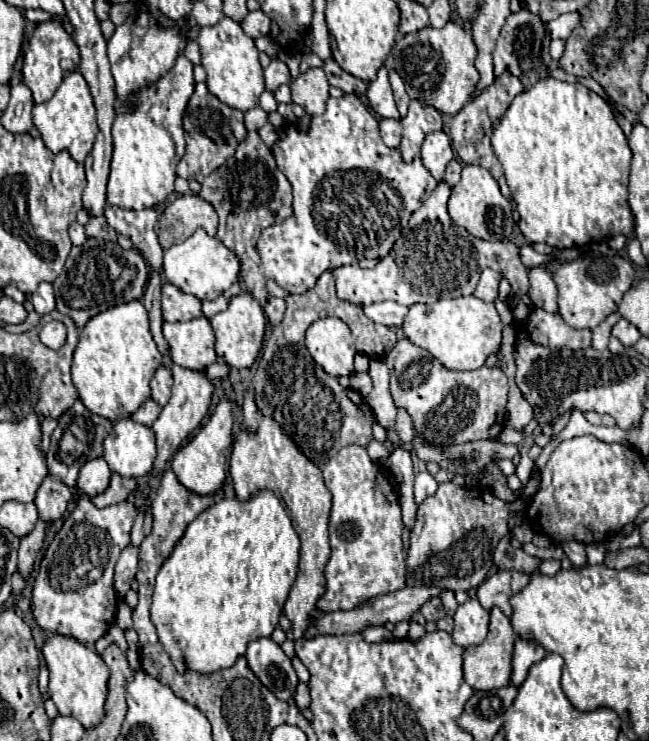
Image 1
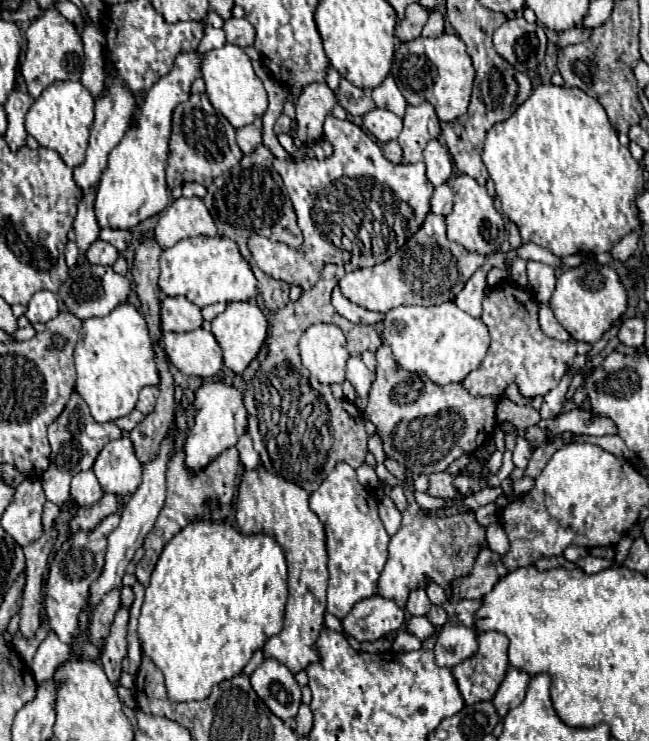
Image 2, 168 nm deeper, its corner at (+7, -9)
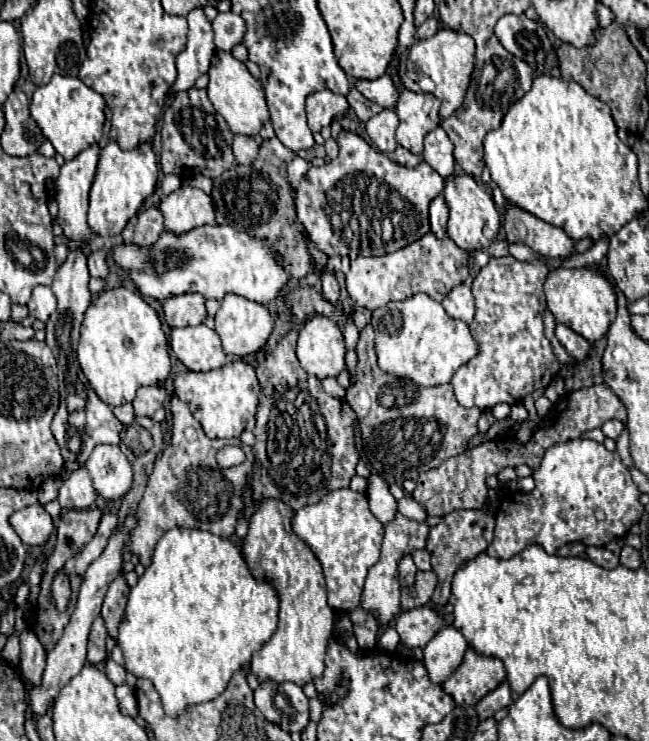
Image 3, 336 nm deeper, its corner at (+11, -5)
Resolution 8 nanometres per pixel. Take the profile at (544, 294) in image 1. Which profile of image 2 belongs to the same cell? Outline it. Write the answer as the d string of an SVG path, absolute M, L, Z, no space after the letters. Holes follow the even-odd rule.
M540 304L540 326L542 326L544 334L550 336L550 338L556 338L556 340L562 340L562 342L572 340L572 336L560 326L560 322L554 318L550 306L546 306L546 304Z

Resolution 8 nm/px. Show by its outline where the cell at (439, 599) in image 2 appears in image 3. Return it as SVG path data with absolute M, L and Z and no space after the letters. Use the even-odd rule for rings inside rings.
M416 550L416 554L412 554L414 558L414 564L418 570L430 570L432 564L430 564L430 554L426 550Z

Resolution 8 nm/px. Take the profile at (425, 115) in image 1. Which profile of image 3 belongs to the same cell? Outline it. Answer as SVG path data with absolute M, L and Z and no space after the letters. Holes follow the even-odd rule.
M402 90L396 104L396 114L400 118L400 126L396 130L398 144L416 156L422 154L424 136L440 124L438 108L440 100L432 94L416 94L410 90Z

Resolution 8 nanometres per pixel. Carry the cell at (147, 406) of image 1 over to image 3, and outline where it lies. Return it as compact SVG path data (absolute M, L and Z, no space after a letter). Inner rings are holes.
M122 404L122 406L116 406L114 408L114 416L124 424L124 426L130 426L134 422L134 408L132 404Z

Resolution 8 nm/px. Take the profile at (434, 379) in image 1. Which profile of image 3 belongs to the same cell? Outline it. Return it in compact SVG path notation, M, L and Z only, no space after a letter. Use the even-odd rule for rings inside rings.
M364 328L358 346L358 382L348 386L346 402L360 418L362 446L370 470L382 474L388 480L412 478L422 472L440 466L444 458L462 454L468 440L478 434L478 418L482 410L472 406L460 406L454 398L452 384L440 384L434 388L418 386L408 378L396 378L380 370L374 350L374 330Z

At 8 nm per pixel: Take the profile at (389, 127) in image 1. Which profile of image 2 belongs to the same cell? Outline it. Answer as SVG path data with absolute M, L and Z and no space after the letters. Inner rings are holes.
M396 140L382 144L382 152L384 152L384 156L386 156L390 162L394 162L394 164L402 164L402 162L404 162L404 156L402 156L402 150L400 150L400 144L398 144Z

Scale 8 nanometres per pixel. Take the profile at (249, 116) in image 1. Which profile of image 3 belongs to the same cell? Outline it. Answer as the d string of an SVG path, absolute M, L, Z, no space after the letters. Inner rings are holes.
M236 134L234 136L234 142L232 142L232 152L234 152L236 164L248 164L258 154L258 142L252 136Z

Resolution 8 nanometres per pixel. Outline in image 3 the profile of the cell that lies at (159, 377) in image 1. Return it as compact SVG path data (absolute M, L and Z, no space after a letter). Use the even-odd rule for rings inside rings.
M144 386L138 388L134 398L136 416L152 416L166 400L166 390L162 386Z

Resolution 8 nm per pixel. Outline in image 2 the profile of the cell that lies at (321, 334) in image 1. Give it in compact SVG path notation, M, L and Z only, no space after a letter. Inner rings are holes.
M314 324L300 338L302 366L322 384L342 384L346 360L346 338L334 324Z

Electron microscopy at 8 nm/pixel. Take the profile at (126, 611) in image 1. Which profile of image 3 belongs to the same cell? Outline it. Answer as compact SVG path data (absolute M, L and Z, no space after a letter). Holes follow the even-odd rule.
M122 574L110 584L108 588L108 594L104 598L104 604L102 604L102 616L104 616L104 622L106 622L106 630L108 630L108 636L116 640L118 636L118 626L120 626L120 620L124 616L124 610L126 610L126 602L128 602L128 584L124 582Z

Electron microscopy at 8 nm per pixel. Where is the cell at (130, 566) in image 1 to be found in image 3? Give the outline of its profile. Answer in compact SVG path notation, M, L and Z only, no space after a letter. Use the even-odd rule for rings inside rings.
M98 616L92 624L90 638L88 638L88 662L90 664L100 664L106 660L106 628L102 616Z

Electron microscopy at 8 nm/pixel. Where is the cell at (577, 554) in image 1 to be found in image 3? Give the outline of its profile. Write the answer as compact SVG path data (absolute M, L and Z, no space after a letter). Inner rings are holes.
M590 546L590 548L586 548L586 556L588 556L596 566L602 566L602 568L606 568L606 570L618 566L618 558L616 558L610 550L606 550L606 548L594 548L594 546Z

